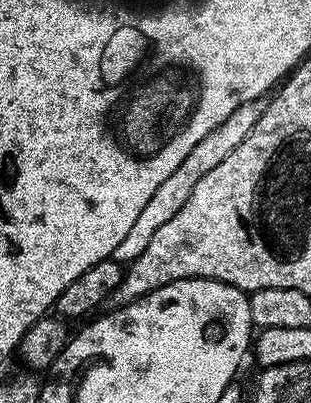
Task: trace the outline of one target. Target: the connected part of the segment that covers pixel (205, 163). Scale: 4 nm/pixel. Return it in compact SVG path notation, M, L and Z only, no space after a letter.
M264 99L248 100L243 106L239 106L239 110L235 110L235 114L231 114L231 118L227 118L222 124L215 126L215 130L211 130L211 134L207 134L207 138L203 138L203 142L197 142L194 149L191 150L191 154L187 154L187 158L183 158L183 162L179 162L179 170L175 170L175 174L171 174L171 178L163 181L163 186L159 186L159 190L155 190L155 194L151 194L147 206L143 206L139 218L131 225L131 231L123 237L123 242L119 242L119 246L115 246L112 259L131 262L135 258L139 258L139 254L143 254L143 250L147 250L152 236L170 218L175 218L175 214L179 214L179 209L186 204L187 198L191 198L191 193L199 181L211 170L215 170L215 166L219 166L219 162L223 162L223 158L227 158L227 154L231 154L231 150L235 150L235 146L239 146L239 142L243 142L243 138L247 138L247 134L251 134L255 122L259 122L259 118L263 114L265 106Z

